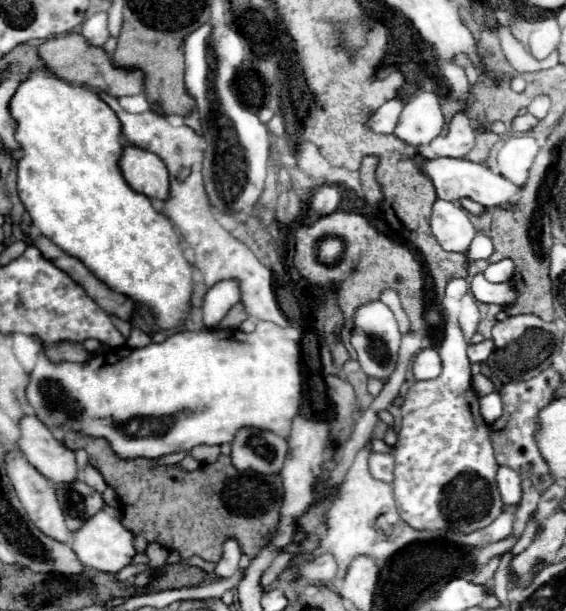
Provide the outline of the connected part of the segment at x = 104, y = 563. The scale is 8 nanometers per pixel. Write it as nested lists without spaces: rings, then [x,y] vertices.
[[[102,510],[96,516],[92,516],[78,532],[74,532],[74,542],[72,542],[74,552],[86,564],[88,568],[100,570],[100,572],[110,572],[116,574],[128,564],[132,564],[134,558],[134,532],[124,528],[118,518],[114,518],[110,512]]]

